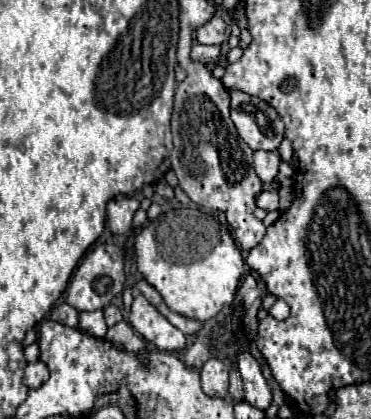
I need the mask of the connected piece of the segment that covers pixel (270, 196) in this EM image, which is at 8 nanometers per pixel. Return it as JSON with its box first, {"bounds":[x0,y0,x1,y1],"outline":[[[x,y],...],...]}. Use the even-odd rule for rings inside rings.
{"bounds":[257,190,279,210],"outline":[[[265,190],[257,196],[257,206],[263,210],[279,210],[279,194],[277,190]]]}

